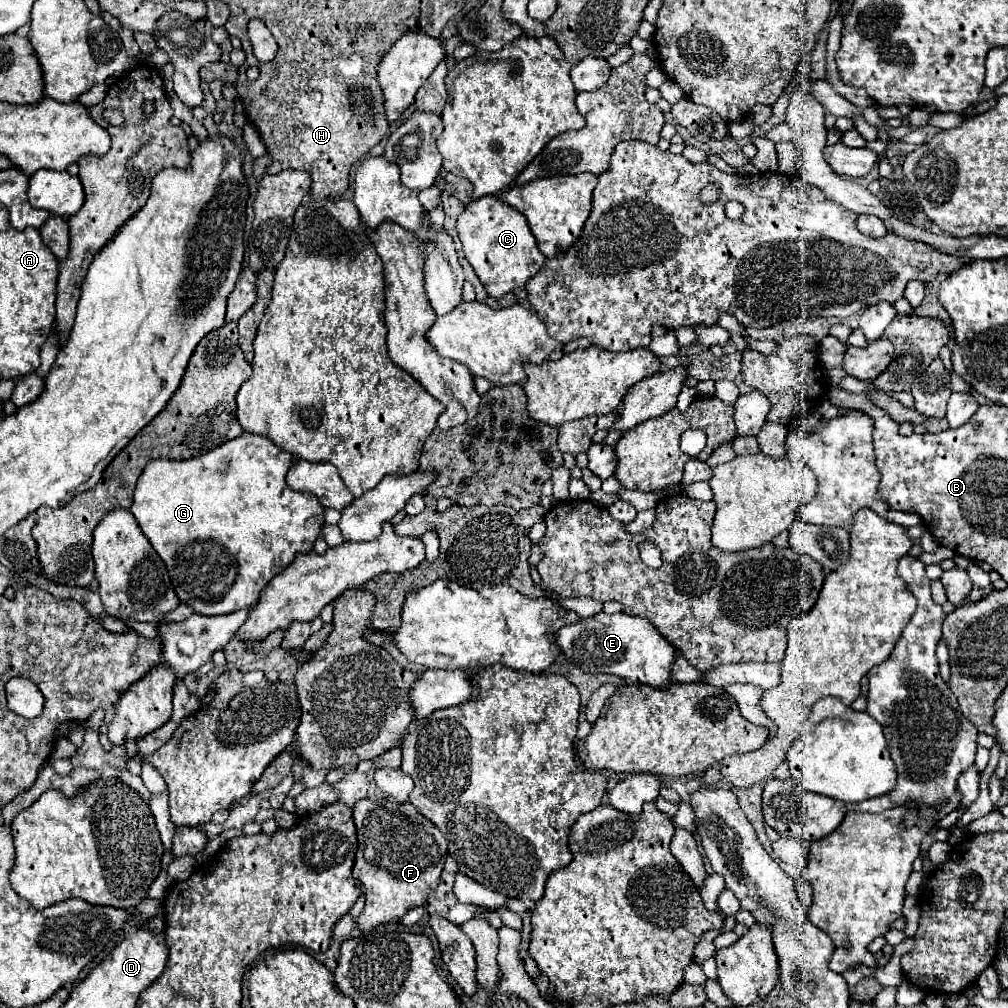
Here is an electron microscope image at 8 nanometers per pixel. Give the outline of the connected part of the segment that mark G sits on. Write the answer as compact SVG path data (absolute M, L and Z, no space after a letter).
M244 432L242 436L224 442L222 446L210 450L210 452L204 454L204 456L190 458L190 460L184 460L184 462L182 462L182 460L168 460L168 458L152 460L152 462L144 468L144 472L142 472L142 476L140 476L140 480L138 480L136 492L134 492L134 504L132 504L130 512L132 512L134 518L138 520L142 532L148 536L152 548L154 548L154 550L158 552L158 556L164 560L178 600L180 600L182 604L188 604L196 614L202 614L202 616L218 616L218 614L230 614L230 612L236 612L236 610L242 610L242 608L248 608L248 606L256 604L260 592L266 588L266 584L272 580L274 574L282 572L282 570L294 560L294 556L296 556L298 552L302 552L302 554L312 552L312 546L314 546L314 542L316 542L316 538L318 538L318 534L320 534L320 528L322 528L322 524L324 524L324 506L322 506L310 492L294 492L294 490L286 484L286 474L288 474L288 470L294 466L294 460L298 460L298 458L292 456L290 452L280 450L270 438Z

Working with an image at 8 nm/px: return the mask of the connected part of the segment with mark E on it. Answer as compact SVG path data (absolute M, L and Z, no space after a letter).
M600 612L594 618L560 628L554 640L560 646L562 656L584 672L606 672L624 680L632 680L634 684L648 684L654 688L670 686L670 666L676 652L662 640L662 636L658 636L658 632L654 632L654 626L646 618L624 612Z

